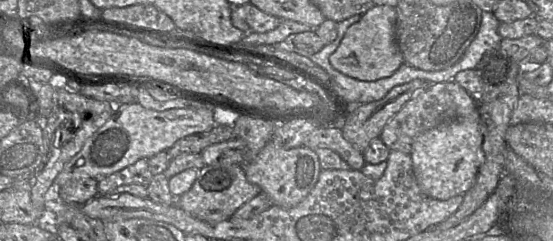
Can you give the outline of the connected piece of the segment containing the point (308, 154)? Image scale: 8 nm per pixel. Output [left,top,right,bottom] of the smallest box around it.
[244,140,322,208]

